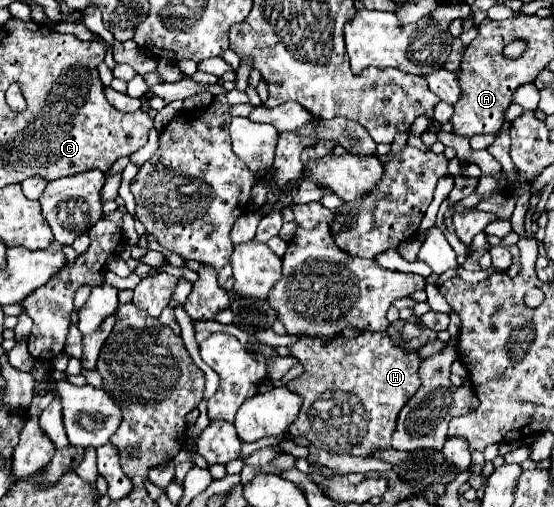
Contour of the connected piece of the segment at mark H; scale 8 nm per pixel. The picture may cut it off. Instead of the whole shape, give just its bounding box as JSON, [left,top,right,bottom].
[288,332,420,456]

